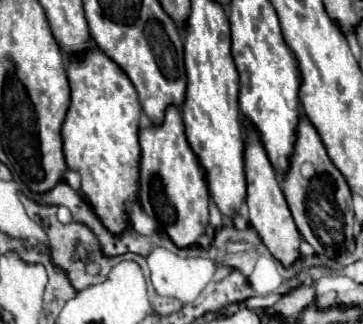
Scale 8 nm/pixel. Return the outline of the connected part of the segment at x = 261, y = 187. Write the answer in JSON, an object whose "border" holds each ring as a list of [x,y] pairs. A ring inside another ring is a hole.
{"border":[[[246,124],[246,134],[248,134],[248,140],[246,140],[246,150],[244,150],[244,162],[246,162],[246,182],[248,182],[246,204],[250,208],[250,222],[252,222],[252,228],[258,232],[258,236],[262,238],[268,252],[284,268],[290,268],[294,266],[296,260],[300,260],[300,232],[292,220],[292,214],[284,200],[276,172],[266,156],[264,146],[260,144],[258,132]]]}

